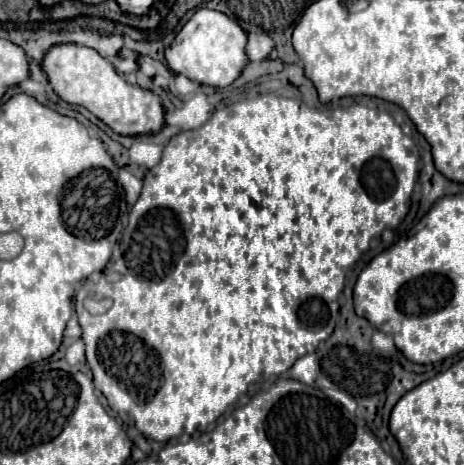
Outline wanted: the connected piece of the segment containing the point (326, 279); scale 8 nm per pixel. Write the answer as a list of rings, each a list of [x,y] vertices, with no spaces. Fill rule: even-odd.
[[[259,95],[257,99],[247,99],[243,103],[235,103],[215,111],[215,115],[199,129],[179,133],[165,145],[161,163],[147,171],[143,191],[129,213],[129,225],[123,233],[125,243],[121,245],[125,267],[121,267],[121,271],[107,271],[103,279],[93,285],[93,297],[111,297],[113,307],[105,315],[91,315],[85,311],[81,301],[83,295],[91,297],[91,283],[77,295],[75,307],[79,323],[83,327],[81,337],[87,347],[87,363],[93,371],[95,389],[99,389],[107,397],[111,411],[123,417],[131,427],[137,427],[147,439],[165,443],[169,439],[185,434],[193,435],[195,431],[203,431],[205,427],[213,425],[229,405],[237,403],[239,397],[249,391],[249,385],[287,373],[299,357],[313,353],[321,341],[331,337],[339,321],[337,299],[345,287],[347,271],[361,257],[361,251],[369,249],[371,239],[381,237],[385,229],[397,229],[397,225],[405,219],[417,175],[419,147],[415,145],[415,141],[401,131],[401,127],[389,113],[363,105],[323,113],[307,107],[299,99]],[[293,235],[309,235],[305,251],[295,251],[295,245],[291,243]],[[289,271],[297,273],[295,279],[285,279],[285,273]]]

